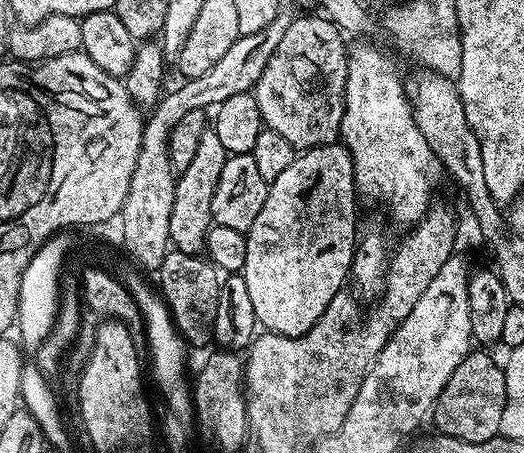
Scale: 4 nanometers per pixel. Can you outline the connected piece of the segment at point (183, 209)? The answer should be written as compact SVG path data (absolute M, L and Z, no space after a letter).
M214 129L204 130L201 142L197 144L197 152L194 153L193 160L189 160L189 168L182 170L175 180L173 212L169 212L170 245L174 249L197 255L202 255L206 251L207 229L213 224L211 221L213 192L228 156L225 144L217 140Z

